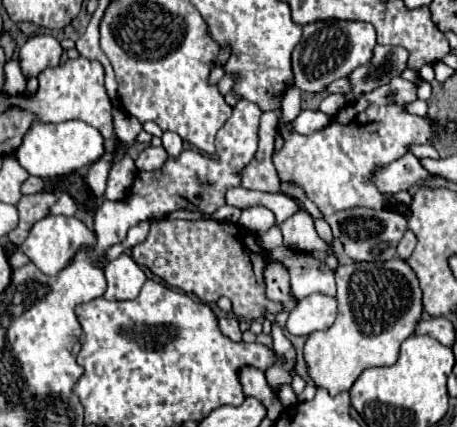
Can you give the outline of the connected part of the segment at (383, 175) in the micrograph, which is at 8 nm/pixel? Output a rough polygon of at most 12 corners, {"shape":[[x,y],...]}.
{"shape":[[411,153],[371,173],[383,195],[405,191],[427,177]]}

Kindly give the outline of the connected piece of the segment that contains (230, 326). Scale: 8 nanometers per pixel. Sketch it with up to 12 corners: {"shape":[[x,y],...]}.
{"shape":[[223,315],[219,327],[229,339],[241,341],[239,321]]}

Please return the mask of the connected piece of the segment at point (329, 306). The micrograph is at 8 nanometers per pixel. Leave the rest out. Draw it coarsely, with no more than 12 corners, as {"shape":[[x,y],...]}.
{"shape":[[313,293],[287,319],[291,335],[327,331],[337,299]]}

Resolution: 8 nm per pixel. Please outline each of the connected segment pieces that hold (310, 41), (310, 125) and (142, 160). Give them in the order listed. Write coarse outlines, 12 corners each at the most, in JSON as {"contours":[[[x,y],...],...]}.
{"contours":[[[315,21],[293,51],[293,83],[321,93],[369,63],[375,27]],[[301,111],[291,123],[299,135],[311,135],[329,125],[321,111]],[[148,146],[137,159],[139,171],[155,171],[167,161],[162,146]]]}

